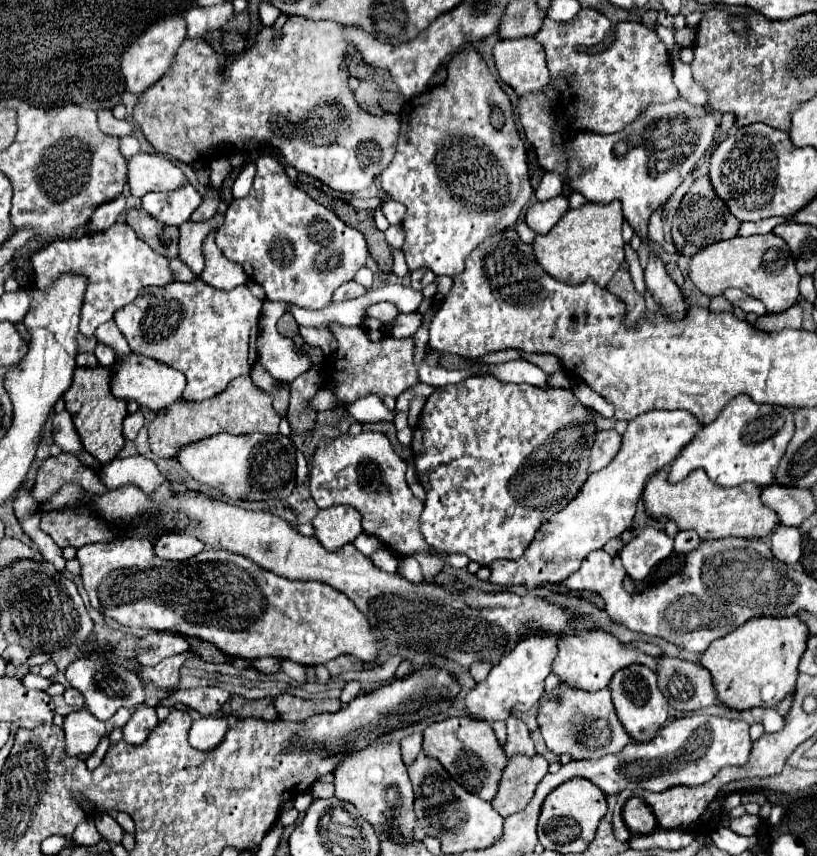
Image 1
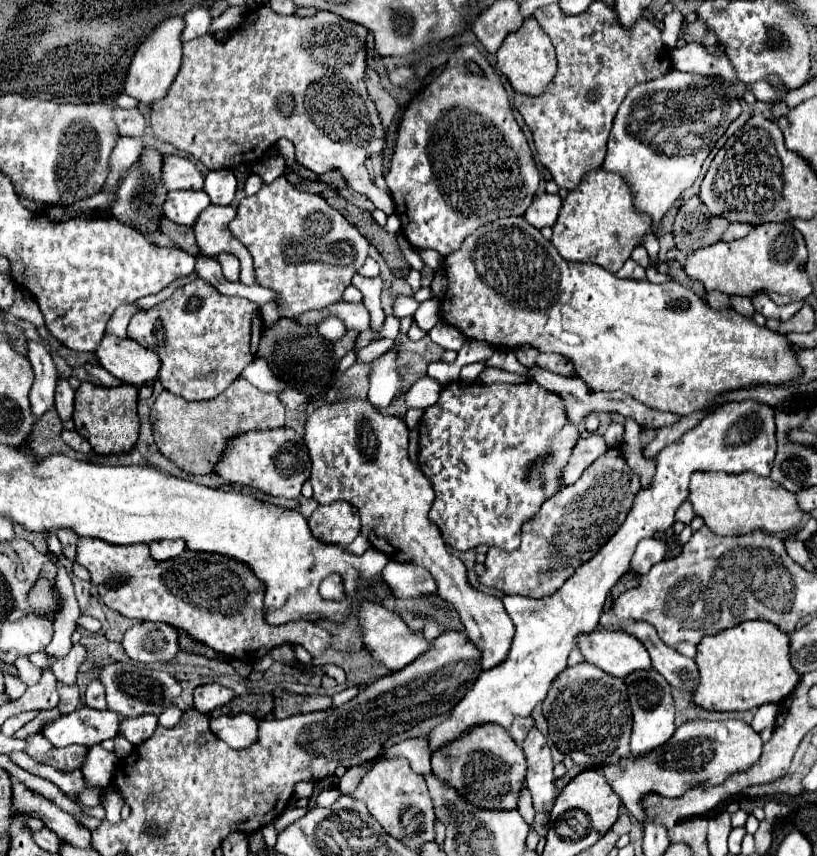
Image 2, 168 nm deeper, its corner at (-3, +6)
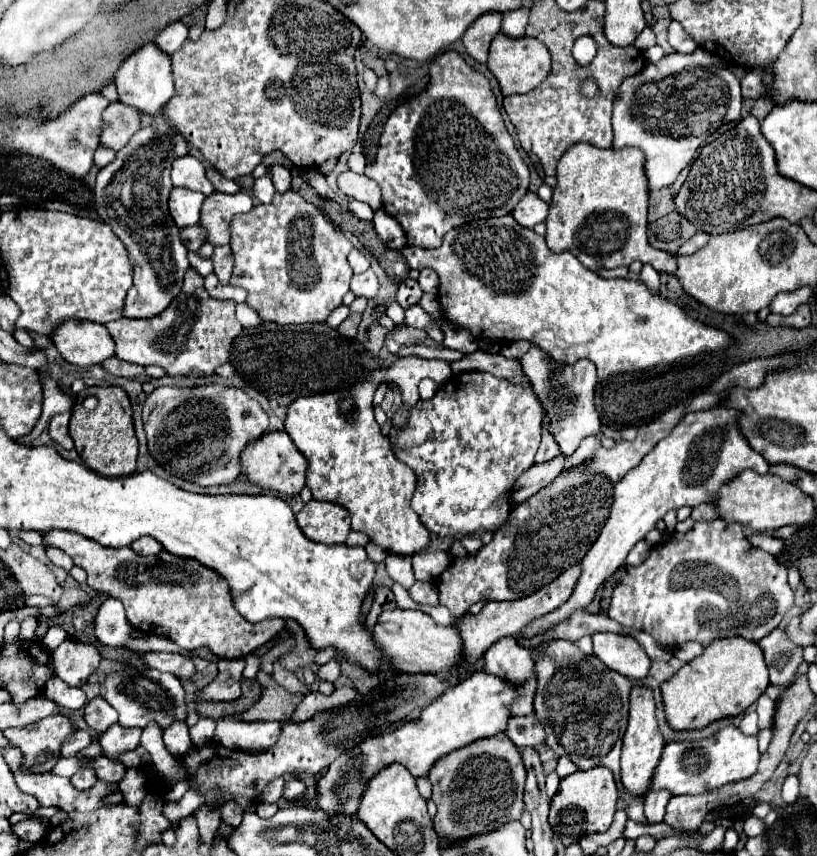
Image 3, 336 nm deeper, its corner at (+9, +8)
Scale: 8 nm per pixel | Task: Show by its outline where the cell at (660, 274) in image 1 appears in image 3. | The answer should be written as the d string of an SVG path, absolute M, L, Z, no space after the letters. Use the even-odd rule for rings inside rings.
M698 47L690 55L672 53L664 55L656 65L646 65L638 75L628 77L622 87L618 89L618 97L614 99L614 145L616 149L622 147L638 147L646 153L646 177L650 181L650 189L670 187L682 169L686 169L694 153L704 145L706 137L722 127L724 123L740 119L742 109L742 95L740 95L740 79L730 71L716 67L712 53Z

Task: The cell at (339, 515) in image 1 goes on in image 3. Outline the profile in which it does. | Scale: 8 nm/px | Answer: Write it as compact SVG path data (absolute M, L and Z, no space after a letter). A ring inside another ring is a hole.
M312 499L296 515L296 519L302 533L316 543L324 543L324 545L344 543L350 533L348 509L330 501Z

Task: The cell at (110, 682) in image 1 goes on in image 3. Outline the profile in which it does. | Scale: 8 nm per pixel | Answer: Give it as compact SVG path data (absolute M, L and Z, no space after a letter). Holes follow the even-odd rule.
M122 667L120 671L106 675L104 683L100 685L100 695L118 711L122 727L146 729L148 723L156 721L160 729L166 729L174 721L186 721L190 713L182 683L172 673L162 673L154 669L138 671L134 667Z

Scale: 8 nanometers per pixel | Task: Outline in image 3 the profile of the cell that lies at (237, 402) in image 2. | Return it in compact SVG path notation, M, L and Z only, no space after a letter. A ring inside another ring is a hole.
M228 385L158 387L146 401L142 421L148 451L172 475L198 485L224 485L240 477L240 453L268 429L268 415L242 389Z

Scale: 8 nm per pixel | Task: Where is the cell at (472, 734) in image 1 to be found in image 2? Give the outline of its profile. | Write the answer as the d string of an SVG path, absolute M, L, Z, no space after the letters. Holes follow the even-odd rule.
M482 723L466 731L460 739L450 741L432 753L432 773L446 779L458 789L470 803L486 809L516 809L518 787L526 775L526 759L518 743L510 739L508 731L494 725Z

